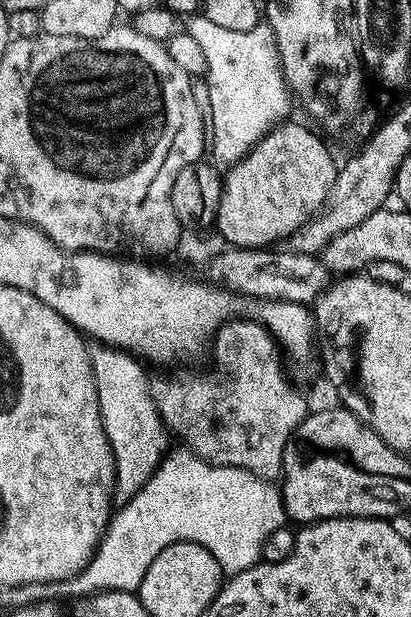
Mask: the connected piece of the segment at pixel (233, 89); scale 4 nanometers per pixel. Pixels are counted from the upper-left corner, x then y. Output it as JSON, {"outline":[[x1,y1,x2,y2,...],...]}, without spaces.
{"outline":[[204,16,195,17,194,20,192,33,200,43,206,61,204,81,208,86,210,101,208,138,212,150,214,146,213,161,225,164,240,162,265,134,289,115,286,113,292,107,282,78,273,32,267,28,232,32,212,24,212,20]]}

